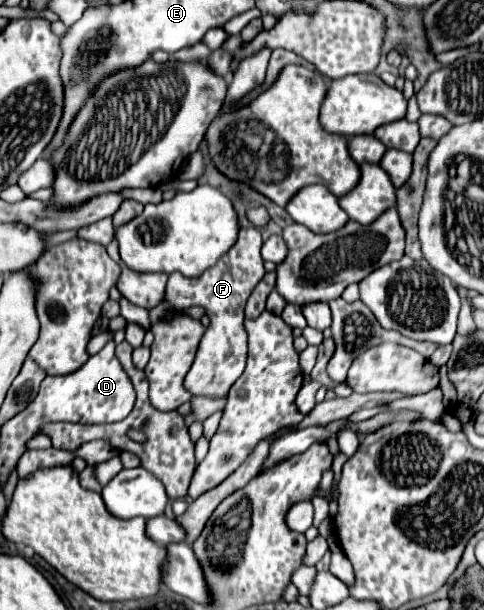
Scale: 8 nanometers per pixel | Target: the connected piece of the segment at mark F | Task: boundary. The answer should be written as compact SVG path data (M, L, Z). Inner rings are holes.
M242 228L236 244L220 258L220 262L216 262L216 266L208 268L204 274L196 278L184 278L178 272L174 272L168 280L168 286L166 286L168 304L172 304L176 310L202 306L206 316L210 318L210 326L202 336L202 342L196 352L196 360L184 380L184 386L194 396L200 396L200 394L222 396L244 372L246 352L248 352L248 334L244 330L244 306L254 286L266 274L260 248L262 248L260 230Z

